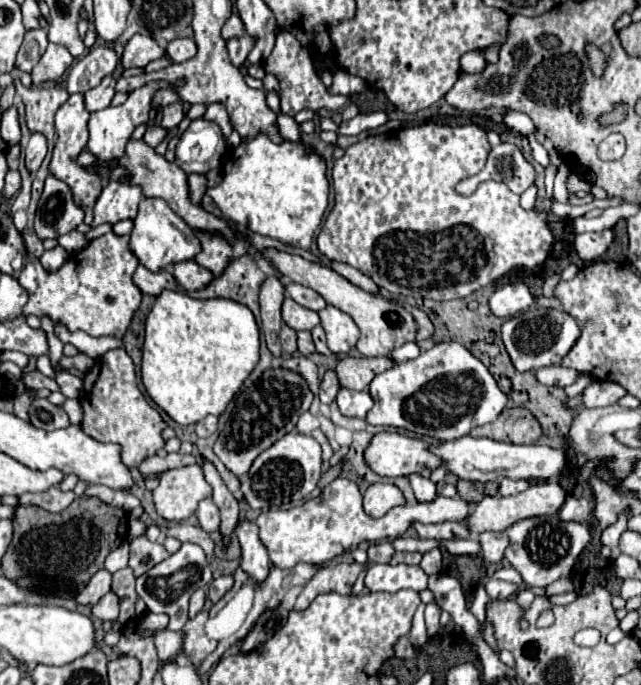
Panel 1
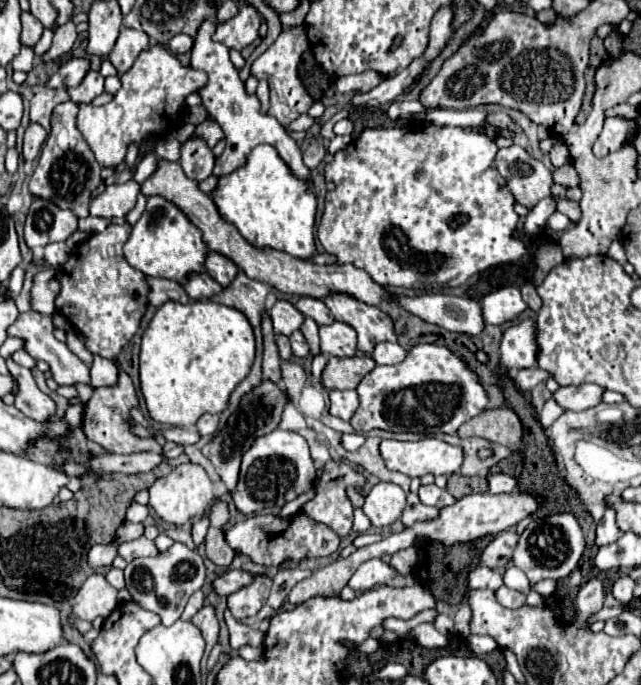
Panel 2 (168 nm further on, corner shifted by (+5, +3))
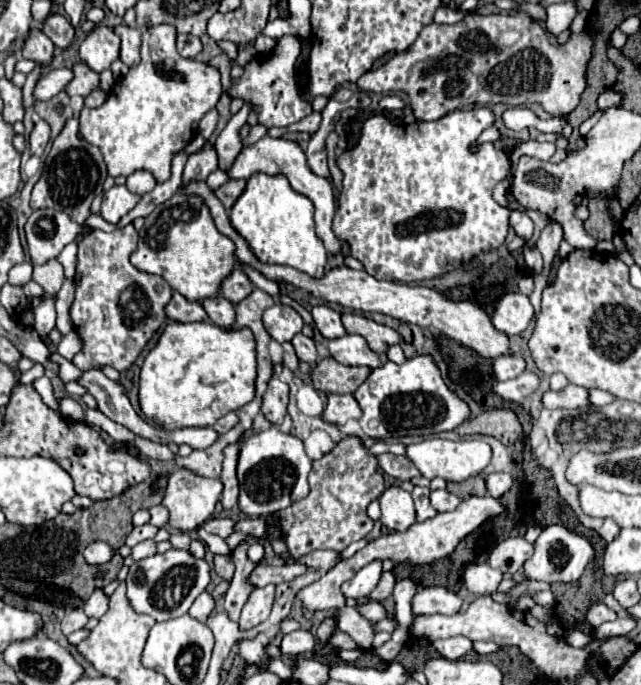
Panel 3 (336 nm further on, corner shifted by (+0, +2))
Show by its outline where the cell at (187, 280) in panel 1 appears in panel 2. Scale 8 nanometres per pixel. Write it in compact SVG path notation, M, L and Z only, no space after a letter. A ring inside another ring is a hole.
M203 271L199 275L189 277L189 281L185 285L185 291L193 301L197 301L197 299L209 299L209 297L221 293L223 287Z

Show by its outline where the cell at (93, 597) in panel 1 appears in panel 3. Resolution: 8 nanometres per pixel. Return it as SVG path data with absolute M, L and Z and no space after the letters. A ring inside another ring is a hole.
M92 542L86 550L84 550L84 558L88 564L92 566L102 566L106 562L112 560L114 554L120 554L122 558L126 558L131 554L131 549L128 546L120 546L120 548L112 548L106 542Z

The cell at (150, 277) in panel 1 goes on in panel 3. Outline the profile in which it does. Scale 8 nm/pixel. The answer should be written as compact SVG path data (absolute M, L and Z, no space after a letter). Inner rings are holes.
M180 292L172 294L172 300L166 306L166 314L168 314L170 320L176 320L176 322L202 322L202 320L208 320L208 314L204 312L202 304L186 300Z

